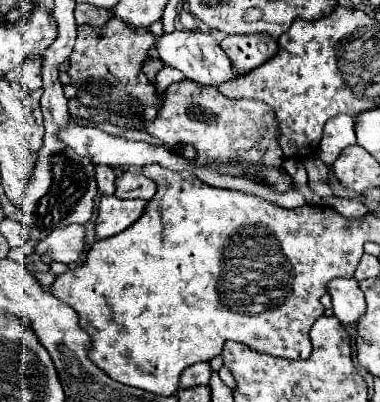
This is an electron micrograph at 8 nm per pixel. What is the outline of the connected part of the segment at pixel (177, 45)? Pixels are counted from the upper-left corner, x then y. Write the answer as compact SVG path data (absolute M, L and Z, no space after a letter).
M174 30L170 34L162 34L156 40L156 50L160 60L166 66L178 68L184 72L188 80L194 80L204 86L220 86L222 82L232 78L232 64L230 58L224 54L224 50L218 46L218 42L210 34L202 32L188 32L188 30Z

